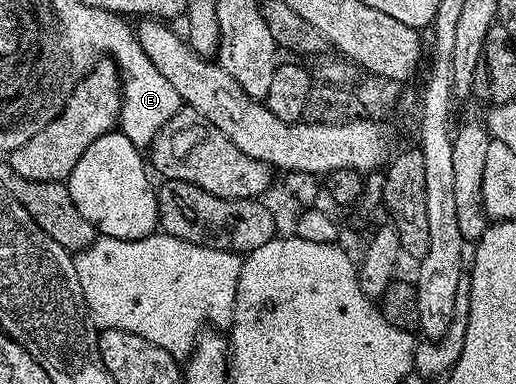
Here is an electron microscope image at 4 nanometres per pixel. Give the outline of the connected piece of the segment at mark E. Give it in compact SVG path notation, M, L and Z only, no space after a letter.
M124 19L113 24L113 28L109 28L109 32L105 32L105 36L101 38L105 40L105 52L108 48L117 48L117 54L112 59L122 74L119 131L131 138L136 148L148 149L164 124L182 108L179 94L175 94L175 86L171 86L171 82L167 82L167 78L163 78L163 74L159 74L159 70L151 66L151 58L143 54L134 29L130 25L128 28Z

